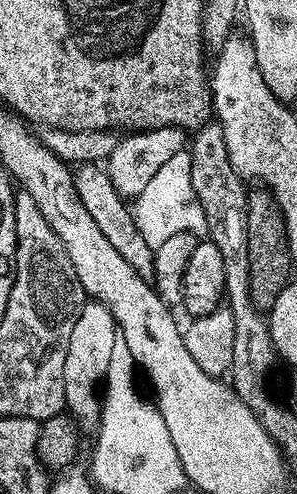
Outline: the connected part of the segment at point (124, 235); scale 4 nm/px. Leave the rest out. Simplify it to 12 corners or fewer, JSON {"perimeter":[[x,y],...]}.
{"perimeter":[[100,163],[73,185],[103,238],[152,281],[154,249]]}

